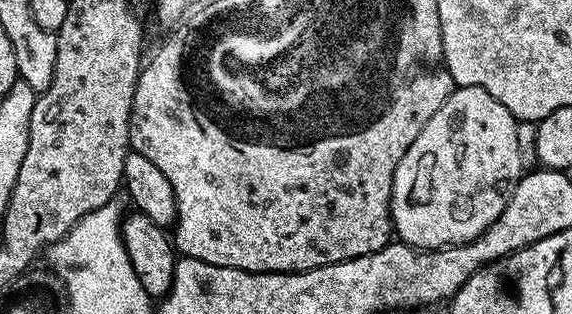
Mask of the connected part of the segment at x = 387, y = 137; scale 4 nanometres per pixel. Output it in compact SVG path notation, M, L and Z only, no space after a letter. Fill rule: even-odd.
M166 37L162 41L159 49L155 52L155 57L151 61L142 65L139 73L139 81L133 94L133 106L131 107L131 148L134 151L145 154L165 178L169 178L169 186L173 186L173 198L175 199L175 222L173 225L173 243L183 256L197 258L201 262L209 262L213 266L229 266L230 268L240 268L246 272L304 272L313 270L317 266L329 266L333 262L342 260L352 260L358 256L369 254L376 248L384 248L389 243L392 235L391 227L391 187L393 186L393 174L396 166L401 162L405 150L413 146L413 138L421 134L425 122L441 110L441 106L451 93L455 91L457 85L455 79L446 70L431 72L424 70L411 77L409 83L404 86L403 92L398 92L392 96L391 112L387 112L382 120L374 126L357 128L354 136L347 139L327 140L324 144L306 147L306 151L301 152L275 152L275 148L254 147L251 144L231 144L227 136L219 136L207 120L202 120L187 105L187 95L183 92L183 87L179 84L179 40L172 40Z

